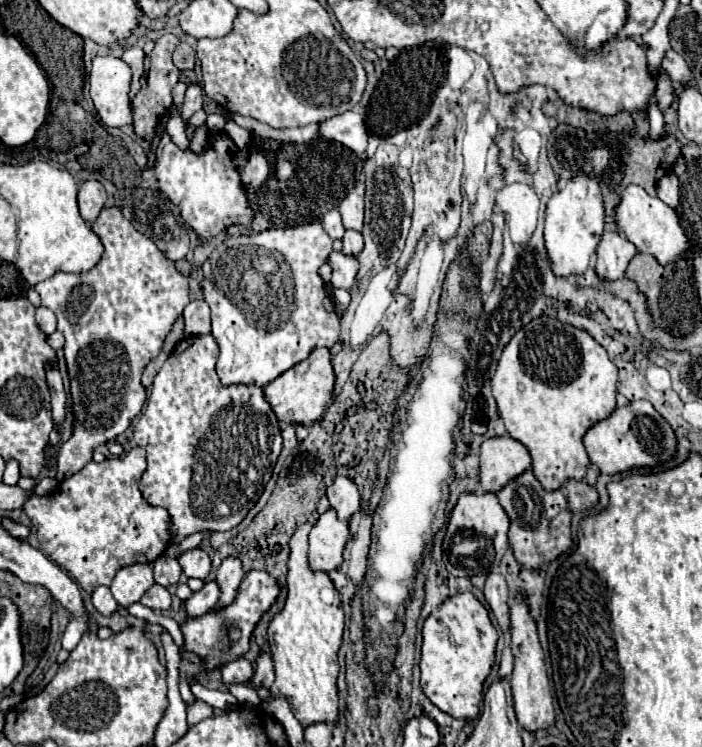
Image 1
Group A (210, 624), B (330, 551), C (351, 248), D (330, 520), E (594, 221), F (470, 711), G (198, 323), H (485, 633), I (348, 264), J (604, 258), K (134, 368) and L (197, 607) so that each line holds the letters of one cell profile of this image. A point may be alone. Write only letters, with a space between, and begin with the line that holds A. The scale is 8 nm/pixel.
A
B D
C
E
F H
G
I
J
K
L

